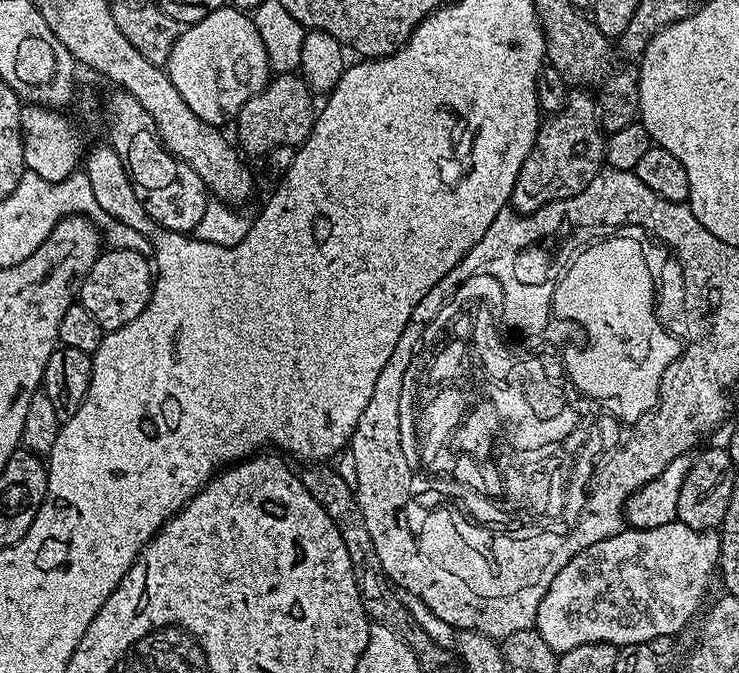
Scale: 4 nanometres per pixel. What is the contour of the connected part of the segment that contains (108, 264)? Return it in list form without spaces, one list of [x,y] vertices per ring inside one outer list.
[[[108,248],[101,251],[80,284],[78,303],[94,314],[98,326],[102,326],[105,332],[113,332],[126,326],[126,322],[134,322],[134,318],[146,310],[148,300],[152,297],[153,279],[154,268],[149,257],[134,250]]]

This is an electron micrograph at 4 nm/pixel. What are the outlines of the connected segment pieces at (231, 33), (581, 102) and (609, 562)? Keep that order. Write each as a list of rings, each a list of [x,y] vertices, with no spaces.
[[[231,6],[214,10],[214,14],[206,14],[202,22],[187,25],[180,37],[172,41],[172,49],[168,52],[166,71],[170,82],[174,82],[174,90],[182,94],[182,102],[202,118],[202,122],[224,126],[224,123],[235,121],[240,108],[254,94],[258,94],[268,85],[270,65],[264,55],[264,47],[256,29],[256,21],[247,11]]]
[[[588,90],[569,91],[566,105],[549,115],[536,131],[534,146],[530,154],[526,154],[526,162],[522,162],[514,182],[511,207],[520,214],[537,212],[550,202],[565,200],[586,190],[605,163],[605,143],[606,136],[598,119],[597,97]]]
[[[673,522],[657,528],[633,528],[614,534],[594,546],[586,546],[550,582],[550,590],[536,611],[535,629],[556,651],[574,650],[586,642],[610,642],[617,646],[656,642],[659,636],[672,636],[692,620],[700,608],[708,583],[720,562],[720,537],[715,531],[699,532],[690,526]]]

